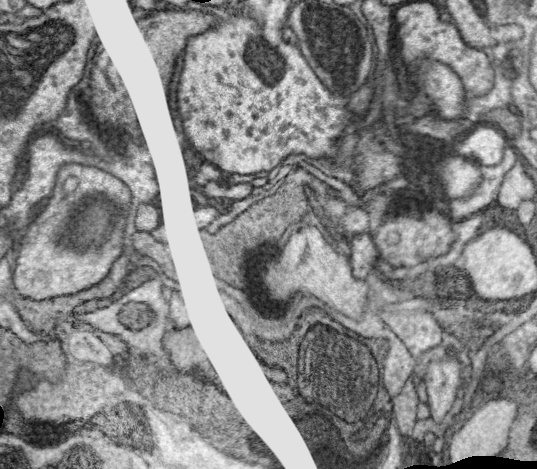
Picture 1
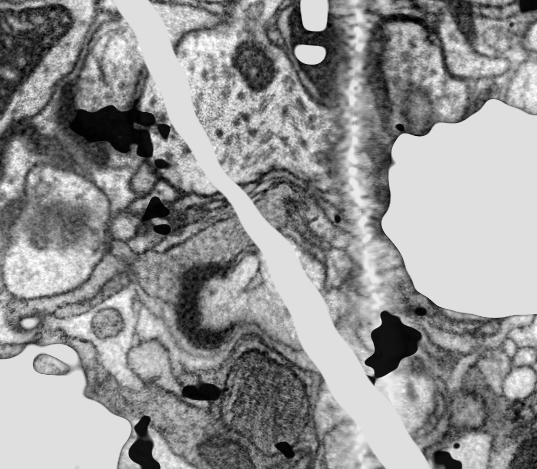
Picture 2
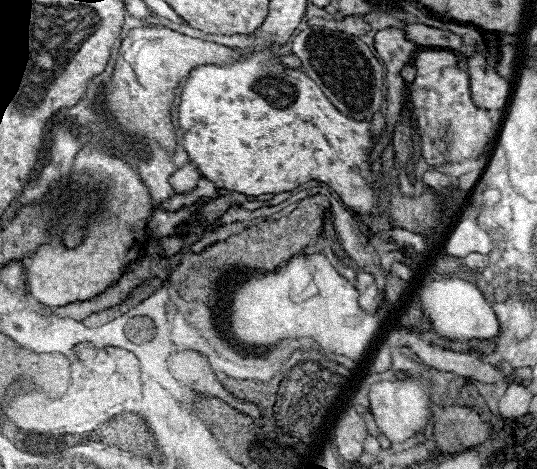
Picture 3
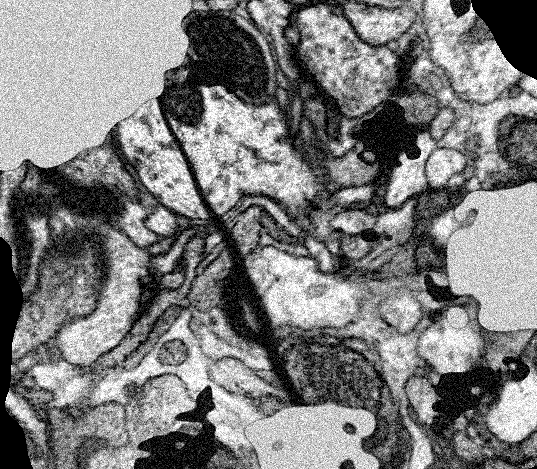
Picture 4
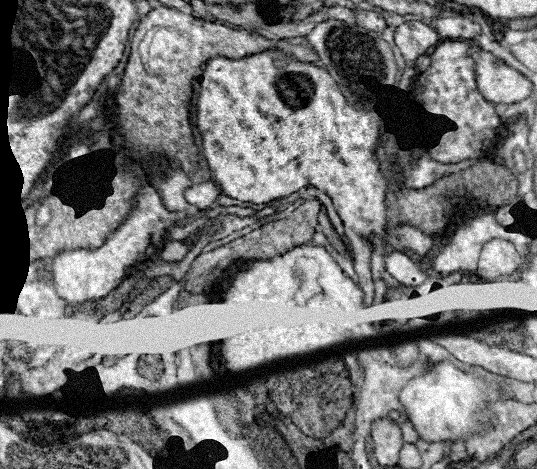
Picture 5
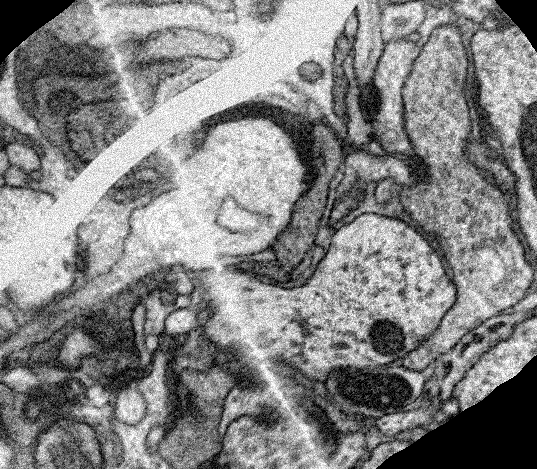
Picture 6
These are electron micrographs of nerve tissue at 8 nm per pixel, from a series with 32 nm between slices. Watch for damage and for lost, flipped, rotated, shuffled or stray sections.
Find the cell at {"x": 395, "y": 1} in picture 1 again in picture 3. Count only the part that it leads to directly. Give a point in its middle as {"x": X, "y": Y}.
{"x": 424, "y": 36}

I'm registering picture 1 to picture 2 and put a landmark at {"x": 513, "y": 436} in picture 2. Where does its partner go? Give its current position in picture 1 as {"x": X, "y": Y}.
{"x": 536, "y": 402}

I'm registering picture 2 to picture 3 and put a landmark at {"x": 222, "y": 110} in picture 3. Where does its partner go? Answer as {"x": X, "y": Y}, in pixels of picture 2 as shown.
{"x": 206, "y": 88}

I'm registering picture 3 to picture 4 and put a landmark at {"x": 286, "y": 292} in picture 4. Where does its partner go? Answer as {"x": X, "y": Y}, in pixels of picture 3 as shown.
{"x": 323, "y": 310}

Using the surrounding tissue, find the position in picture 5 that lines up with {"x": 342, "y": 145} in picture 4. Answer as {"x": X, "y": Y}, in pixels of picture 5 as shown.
{"x": 414, "y": 181}

